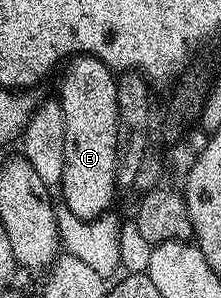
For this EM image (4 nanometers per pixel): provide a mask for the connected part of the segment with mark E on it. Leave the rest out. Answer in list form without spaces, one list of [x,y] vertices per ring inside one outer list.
[[[79,54],[72,57],[64,66],[67,67],[63,70],[63,79],[59,82],[57,94],[57,101],[61,104],[61,112],[65,116],[65,164],[61,202],[69,208],[69,212],[73,212],[73,216],[102,218],[110,211],[107,209],[114,204],[117,194],[117,74],[92,54]]]

